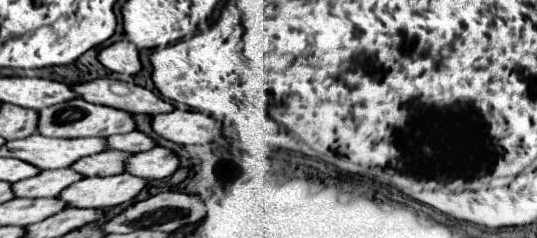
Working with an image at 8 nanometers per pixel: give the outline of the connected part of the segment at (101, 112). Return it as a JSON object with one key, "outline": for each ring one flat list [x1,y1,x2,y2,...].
{"outline":[[70,99,46,109,40,109,38,113,38,133,46,137,62,137,62,139,72,139,74,135,116,135,116,133,130,133,136,129,134,119,130,113,112,109,112,107,102,107,102,105,92,105,82,99]]}

